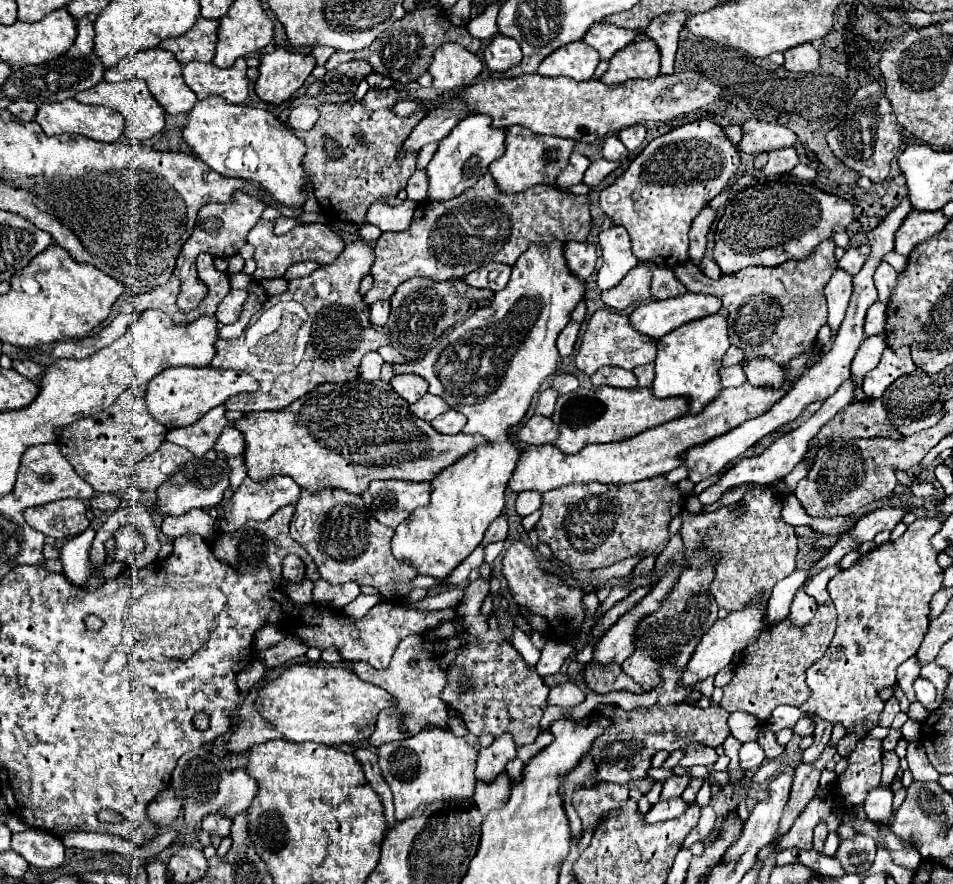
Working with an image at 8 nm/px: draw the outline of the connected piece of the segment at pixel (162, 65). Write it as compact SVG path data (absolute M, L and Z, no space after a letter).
M152 48L152 50L138 52L136 56L128 56L128 58L120 60L120 64L116 64L114 68L104 72L106 82L126 82L132 78L144 80L148 84L148 90L154 96L154 100L160 106L164 106L164 110L172 116L176 116L180 112L190 112L192 106L198 102L198 98L190 92L190 88L186 86L186 82L182 78L182 64L172 56L172 52L166 52L162 48Z

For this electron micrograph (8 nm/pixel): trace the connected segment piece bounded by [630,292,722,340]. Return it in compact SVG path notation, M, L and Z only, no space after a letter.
M686 292L684 296L640 304L630 316L632 316L632 326L638 332L644 332L658 340L690 320L716 314L720 308L722 300L716 296Z

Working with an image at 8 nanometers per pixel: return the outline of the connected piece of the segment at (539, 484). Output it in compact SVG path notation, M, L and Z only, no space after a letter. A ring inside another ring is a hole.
M812 346L804 354L792 358L788 364L784 364L786 376L784 376L784 384L780 388L752 386L750 382L744 382L742 386L736 386L736 388L722 388L722 392L716 396L716 400L712 400L708 406L704 406L702 412L676 418L672 422L666 422L662 426L646 430L646 432L642 432L634 438L628 438L628 440L610 442L610 444L590 444L588 448L580 450L578 454L564 454L554 444L526 446L526 452L522 452L518 466L512 474L512 480L508 482L508 488L514 492L536 490L536 492L544 494L552 488L560 488L570 482L632 484L632 482L640 482L640 480L668 474L670 470L682 466L682 458L690 448L706 444L706 442L714 440L716 436L722 436L724 432L738 428L742 422L768 412L792 388L792 384L806 372L806 368L816 352L820 352L820 346Z

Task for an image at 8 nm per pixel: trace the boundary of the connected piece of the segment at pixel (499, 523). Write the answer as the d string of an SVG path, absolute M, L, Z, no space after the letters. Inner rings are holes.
M498 516L490 528L486 530L486 536L482 540L482 546L490 544L490 542L498 542L498 540L506 540L508 536L508 518L506 516Z

